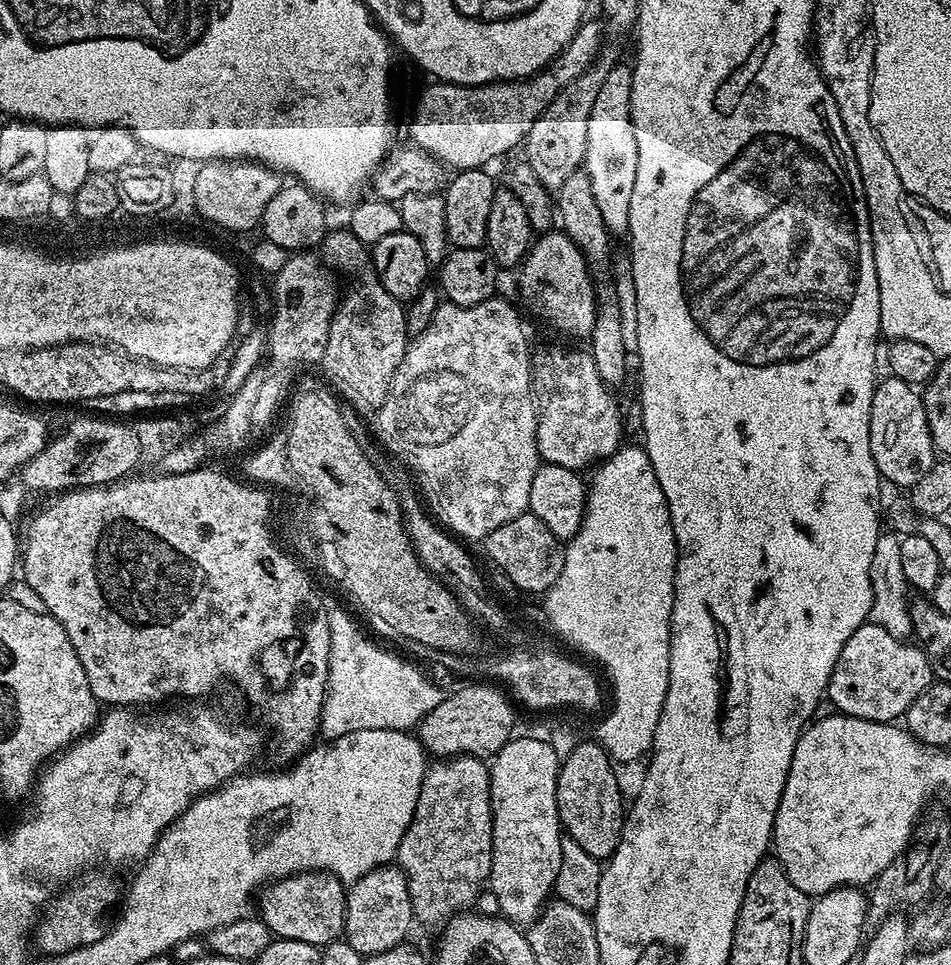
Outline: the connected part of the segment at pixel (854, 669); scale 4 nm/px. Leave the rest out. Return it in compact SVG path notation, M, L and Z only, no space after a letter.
M864 622L858 630L854 630L854 634L850 634L850 638L846 638L846 646L842 646L838 662L834 662L826 693L837 713L879 724L896 722L903 717L914 698L933 683L931 662L924 648L915 643L907 644L888 632L891 631L883 624Z

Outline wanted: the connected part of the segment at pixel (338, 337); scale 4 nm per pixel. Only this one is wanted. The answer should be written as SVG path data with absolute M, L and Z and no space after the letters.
M379 282L371 283L360 284L339 297L332 320L329 322L328 340L324 342L324 356L318 364L320 368L324 367L325 378L354 407L375 410L382 406L390 390L390 378L394 378L394 370L398 370L398 362L402 362L406 339L410 333L405 325L405 305L392 297Z

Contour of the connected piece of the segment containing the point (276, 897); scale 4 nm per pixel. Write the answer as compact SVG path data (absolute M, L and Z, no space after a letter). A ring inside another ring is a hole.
M295 872L292 876L281 876L279 880L271 881L259 893L258 915L267 922L273 937L298 938L302 942L323 946L331 940L341 939L344 931L345 895L345 881L331 872Z

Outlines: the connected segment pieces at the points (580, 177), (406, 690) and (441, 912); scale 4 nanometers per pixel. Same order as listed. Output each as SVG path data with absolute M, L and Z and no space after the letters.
M583 170L569 174L560 188L554 192L554 216L558 221L559 231L574 242L574 246L584 257L588 265L588 274L592 278L592 289L596 291L596 317L590 337L590 351L594 358L596 373L600 383L605 386L620 384L628 376L629 353L625 351L622 340L622 324L620 322L619 306L613 302L616 299L614 276L610 269L612 264L612 244L608 228L602 222L602 214L594 202L594 192L590 190L590 180Z
M340 608L328 612L328 694L324 698L318 729L325 741L336 740L354 730L415 729L419 720L442 699L438 685L431 684L410 661L367 640L360 633L361 625L355 622Z
M481 757L436 758L425 767L414 818L402 834L394 860L408 883L417 925L439 929L457 912L475 905L492 869L490 768Z

